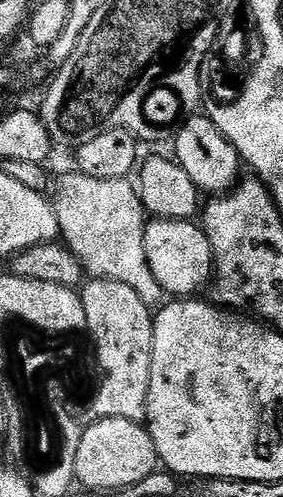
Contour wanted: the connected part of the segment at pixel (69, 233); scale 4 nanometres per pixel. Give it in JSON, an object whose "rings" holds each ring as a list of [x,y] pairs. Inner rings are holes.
{"rings":[[[72,170],[59,180],[59,193],[53,196],[59,219],[59,236],[92,277],[125,282],[148,306],[164,303],[162,286],[153,278],[145,258],[145,230],[148,215],[143,211],[138,187],[130,179],[93,178]]]}

